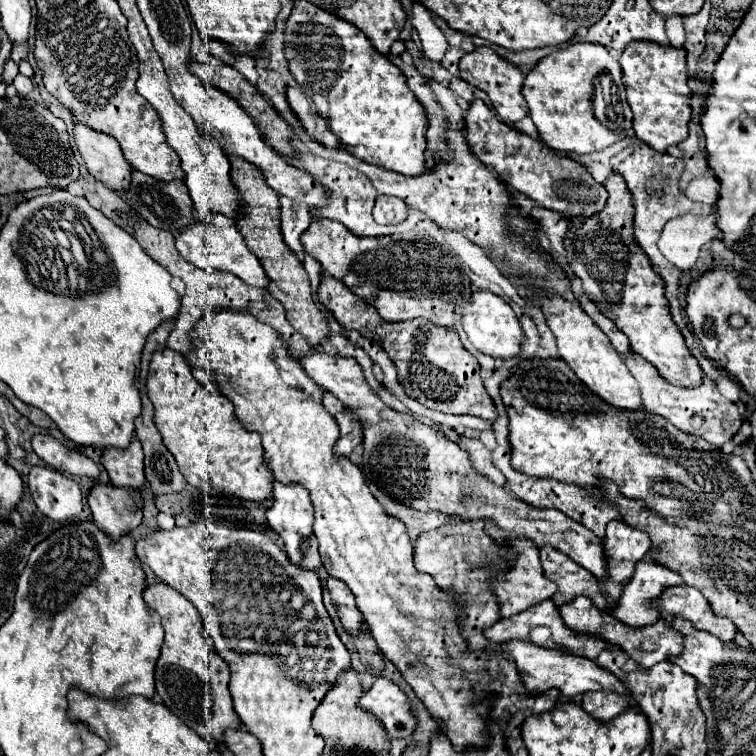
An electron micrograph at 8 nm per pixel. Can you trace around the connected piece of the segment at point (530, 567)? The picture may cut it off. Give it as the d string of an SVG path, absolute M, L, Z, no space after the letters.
M512 539L512 543L508 543L508 545L518 553L516 561L514 561L512 569L506 575L502 575L500 579L498 577L494 579L496 581L494 591L496 591L498 599L500 599L500 615L502 617L510 617L510 615L520 613L520 611L524 611L524 609L528 609L528 607L532 607L536 603L542 603L542 601L550 599L550 597L554 597L554 593L558 591L556 583L552 583L544 575L542 565L540 565L540 557L538 557L538 547L532 541Z

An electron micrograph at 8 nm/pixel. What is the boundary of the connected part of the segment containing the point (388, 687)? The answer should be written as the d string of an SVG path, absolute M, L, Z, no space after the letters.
M378 677L374 685L364 691L360 697L360 709L376 715L376 719L380 719L384 725L388 737L408 737L414 731L416 721L404 691L400 691L400 687L384 677Z

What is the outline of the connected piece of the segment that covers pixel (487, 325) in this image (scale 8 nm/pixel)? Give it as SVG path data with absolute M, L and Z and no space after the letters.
M476 291L472 295L470 303L462 309L462 327L464 327L470 343L478 351L482 351L494 359L514 359L520 353L522 339L524 339L522 325L520 325L518 317L514 315L512 307L502 297L498 297L490 291Z

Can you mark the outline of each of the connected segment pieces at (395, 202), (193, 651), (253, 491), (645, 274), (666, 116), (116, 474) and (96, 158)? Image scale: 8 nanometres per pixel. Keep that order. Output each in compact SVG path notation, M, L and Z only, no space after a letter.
M378 195L376 207L374 207L374 221L380 225L398 225L406 221L408 217L408 205L402 199Z
M166 583L146 587L144 601L148 607L158 611L166 631L162 653L156 663L156 695L200 737L222 741L224 729L240 727L240 719L232 709L228 691L230 669L224 659L216 655L212 641L206 637L196 607L192 607L192 603L188 603L178 591L172 591Z
M172 349L156 351L150 361L148 369L148 381L146 381L148 397L154 403L154 423L158 431L162 433L164 445L174 455L180 471L184 473L186 481L190 485L209 492L210 489L228 491L240 499L248 501L264 501L272 493L272 473L264 463L264 449L260 443L260 435L248 431L240 419L236 419L234 405L220 393L220 387L216 383L202 385L192 375L192 365L188 359Z
M612 171L604 181L604 187L608 191L608 201L604 209L594 215L598 221L590 233L582 231L586 219L570 219L570 229L564 239L568 265L582 279L586 297L630 339L630 349L634 353L650 361L660 375L674 385L696 387L702 379L702 369L670 317L662 279L632 235L634 207L624 177Z
M632 41L620 55L620 67L624 73L628 103L634 113L636 137L660 153L666 153L670 145L686 141L692 115L692 91L688 87L686 51L670 45L664 47L648 41Z
M132 439L130 447L120 451L120 449L106 449L102 453L102 465L106 467L112 485L116 487L130 487L130 489L142 489L146 485L146 475L144 475L144 453L142 453L142 445L138 439Z
M74 119L74 141L88 171L98 181L114 191L128 189L132 167L128 165L128 161L124 161L116 139L100 131L92 131L92 127L76 123Z

